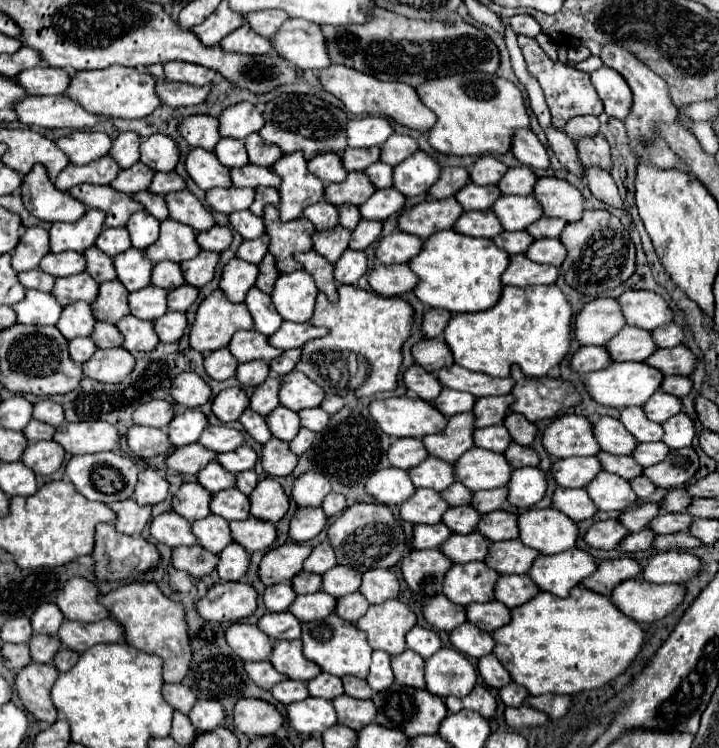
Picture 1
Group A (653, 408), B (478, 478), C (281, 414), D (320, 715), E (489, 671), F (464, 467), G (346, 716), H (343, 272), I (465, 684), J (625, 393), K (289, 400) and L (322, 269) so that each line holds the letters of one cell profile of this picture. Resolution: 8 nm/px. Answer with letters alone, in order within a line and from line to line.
A
B F
C
D
E
G
H
I
J
K
L

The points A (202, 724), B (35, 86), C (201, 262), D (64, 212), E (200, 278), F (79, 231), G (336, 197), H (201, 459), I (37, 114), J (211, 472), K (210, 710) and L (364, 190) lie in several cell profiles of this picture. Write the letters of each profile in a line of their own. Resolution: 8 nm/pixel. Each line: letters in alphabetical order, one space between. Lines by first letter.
A K
B
C E
D
F
G L
H
I
J

